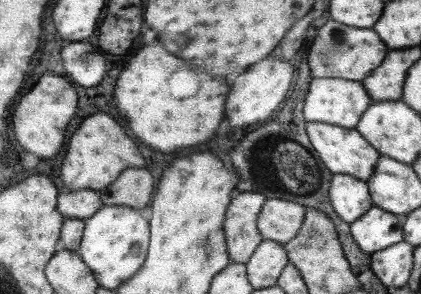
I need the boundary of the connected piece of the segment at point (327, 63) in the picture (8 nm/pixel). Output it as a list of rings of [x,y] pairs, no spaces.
[[[330,18],[323,28],[319,28],[319,32],[317,32],[315,40],[310,46],[308,56],[310,74],[313,79],[345,79],[361,83],[385,60],[387,48],[373,30],[345,28],[345,26],[347,25]]]

